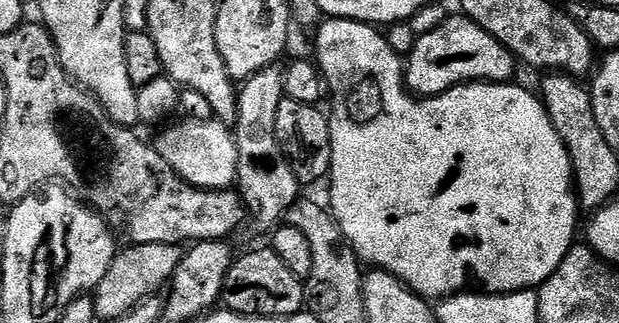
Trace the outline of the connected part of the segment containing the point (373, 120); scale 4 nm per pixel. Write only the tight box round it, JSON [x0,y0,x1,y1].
[316,18,580,300]

